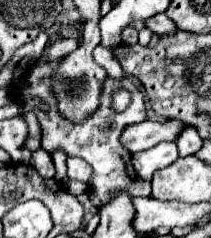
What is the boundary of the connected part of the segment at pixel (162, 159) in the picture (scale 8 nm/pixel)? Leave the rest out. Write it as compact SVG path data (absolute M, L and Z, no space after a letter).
M161 142L145 152L133 154L133 166L135 166L135 172L143 180L151 180L155 170L171 166L177 158L179 158L177 144L175 142Z

